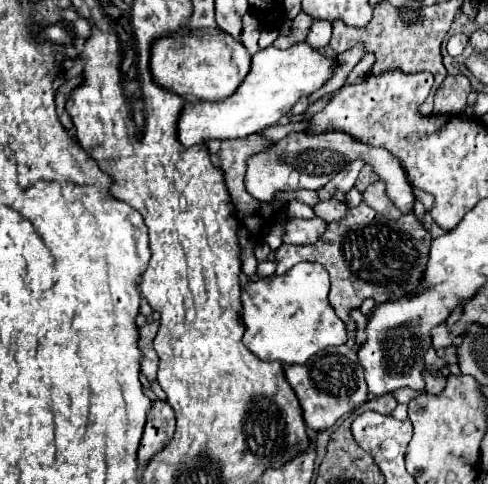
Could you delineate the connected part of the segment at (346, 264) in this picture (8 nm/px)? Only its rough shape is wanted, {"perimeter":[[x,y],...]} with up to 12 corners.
{"perimeter":[[364,201],[312,245],[280,245],[276,275],[300,261],[330,273],[346,323],[368,297],[414,293],[430,233]]}

